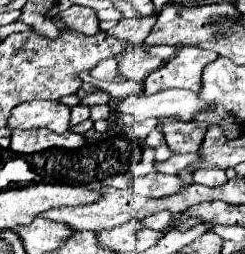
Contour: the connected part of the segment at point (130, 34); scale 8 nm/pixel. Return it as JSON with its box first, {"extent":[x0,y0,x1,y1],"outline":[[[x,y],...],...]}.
{"extent":[109,16,155,42],"outline":[[[145,16],[145,18],[137,18],[137,20],[119,20],[117,26],[113,26],[109,30],[109,36],[115,36],[115,38],[121,38],[125,42],[145,42],[145,38],[149,36],[151,28],[155,24],[155,16]]]}

